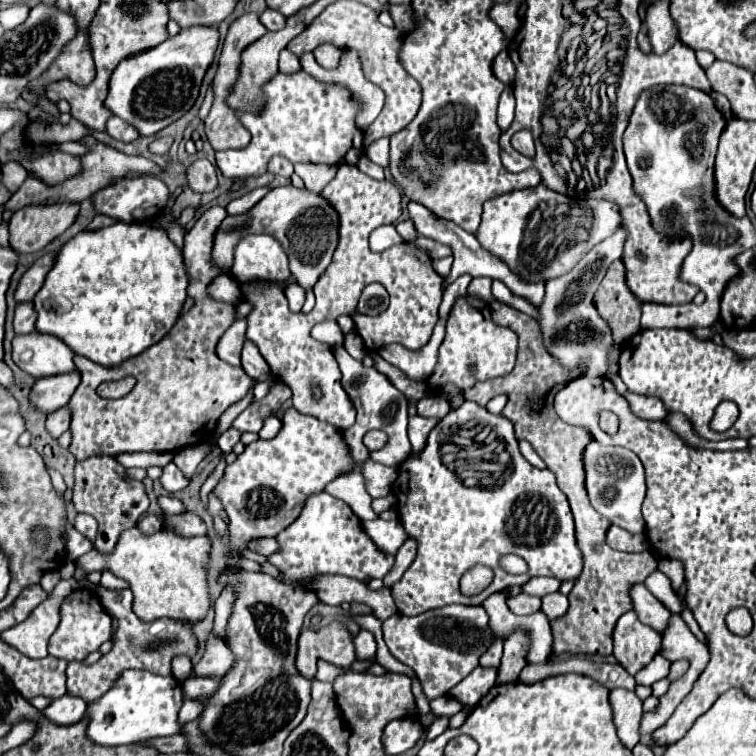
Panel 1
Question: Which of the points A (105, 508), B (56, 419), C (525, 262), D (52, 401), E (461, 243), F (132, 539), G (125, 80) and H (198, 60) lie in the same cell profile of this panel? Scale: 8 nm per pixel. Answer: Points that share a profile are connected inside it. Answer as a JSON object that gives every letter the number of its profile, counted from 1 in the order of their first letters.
{"A":1,"B":2,"C":3,"D":4,"E":5,"F":6,"G":7,"H":7}

